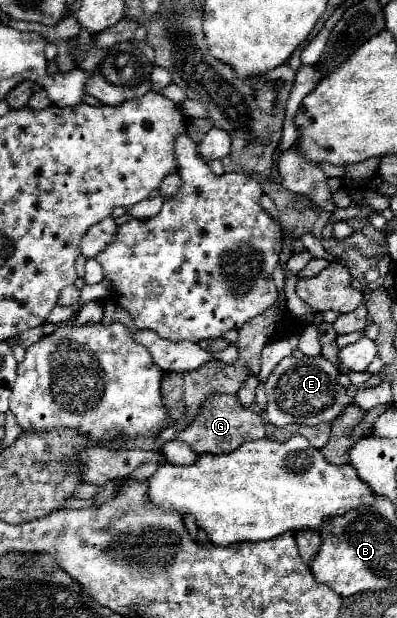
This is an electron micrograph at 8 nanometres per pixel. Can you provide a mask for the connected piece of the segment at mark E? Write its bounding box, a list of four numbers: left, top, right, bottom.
[264,355,348,427]

